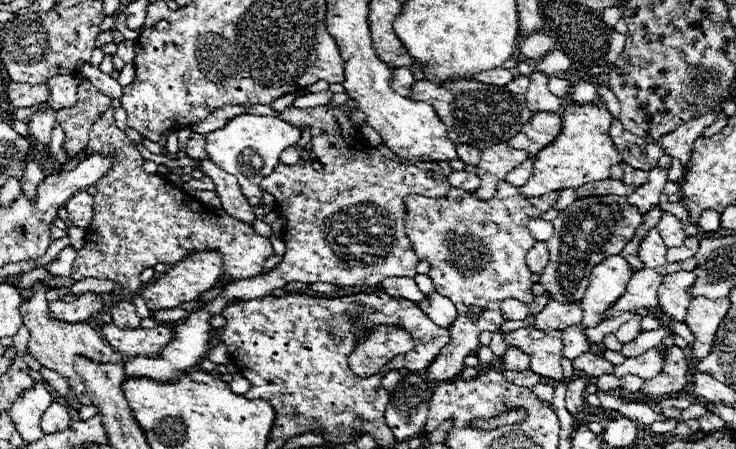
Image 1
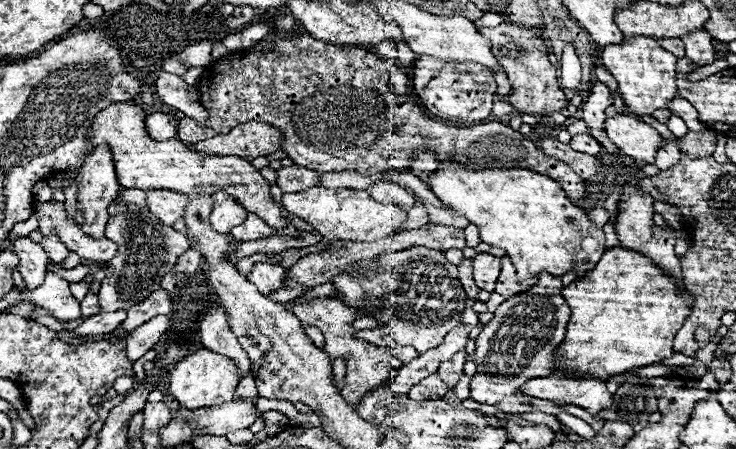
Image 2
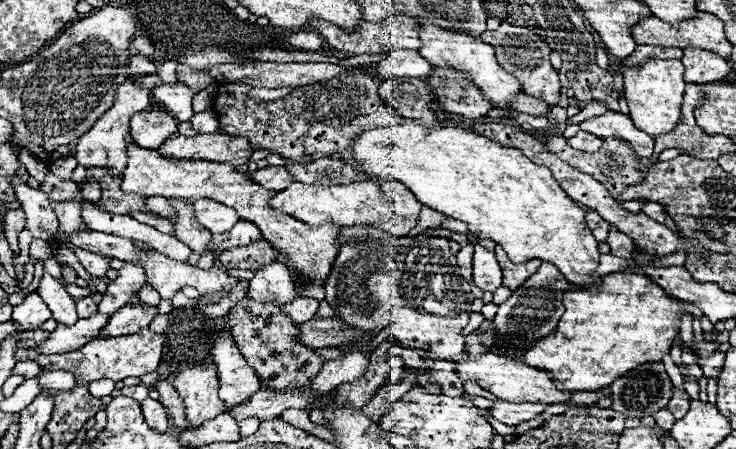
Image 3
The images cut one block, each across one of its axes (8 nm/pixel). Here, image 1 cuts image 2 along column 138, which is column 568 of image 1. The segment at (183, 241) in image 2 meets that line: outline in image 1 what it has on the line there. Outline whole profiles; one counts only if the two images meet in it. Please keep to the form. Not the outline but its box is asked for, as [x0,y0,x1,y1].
[540,196,642,302]

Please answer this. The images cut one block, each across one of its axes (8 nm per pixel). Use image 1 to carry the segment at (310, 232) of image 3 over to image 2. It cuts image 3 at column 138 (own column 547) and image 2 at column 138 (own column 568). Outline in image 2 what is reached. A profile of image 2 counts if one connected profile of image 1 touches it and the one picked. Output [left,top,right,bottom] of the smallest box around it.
[88,102,290,230]

